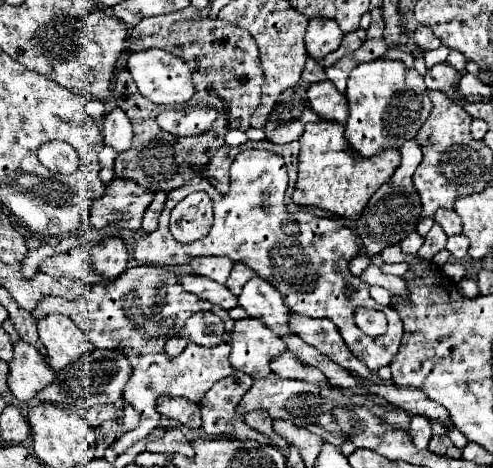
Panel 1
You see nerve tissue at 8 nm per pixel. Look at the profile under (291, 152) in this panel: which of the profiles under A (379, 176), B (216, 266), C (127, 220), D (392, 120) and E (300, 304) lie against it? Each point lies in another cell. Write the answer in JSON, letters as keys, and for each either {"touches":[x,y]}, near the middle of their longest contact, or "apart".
{"A":{"touches":[297,165]},"B":"apart","C":"apart","D":"apart","E":{"touches":[284,162]}}

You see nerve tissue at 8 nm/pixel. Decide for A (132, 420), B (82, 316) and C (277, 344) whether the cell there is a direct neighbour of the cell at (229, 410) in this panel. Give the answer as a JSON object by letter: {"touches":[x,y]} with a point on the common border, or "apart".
{"A":"apart","B":{"touches":[214,383]},"C":{"touches":[246,373]}}

